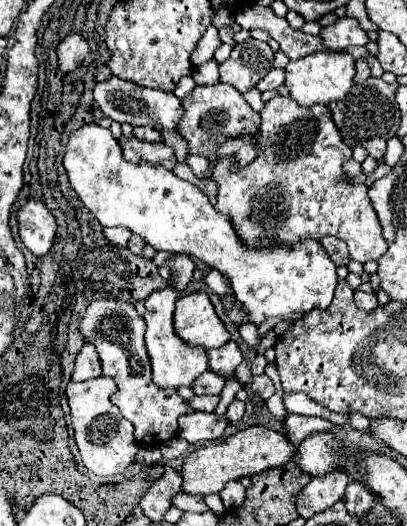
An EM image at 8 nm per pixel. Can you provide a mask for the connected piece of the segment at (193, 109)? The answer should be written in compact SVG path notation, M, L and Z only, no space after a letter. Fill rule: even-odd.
M212 84L212 86L196 86L186 98L182 98L184 116L178 124L178 134L188 144L188 154L208 156L208 142L216 142L216 138L224 138L224 134L240 134L240 130L252 130L252 126L260 126L260 114L254 112L248 102L242 98L238 90L232 90L228 84Z

